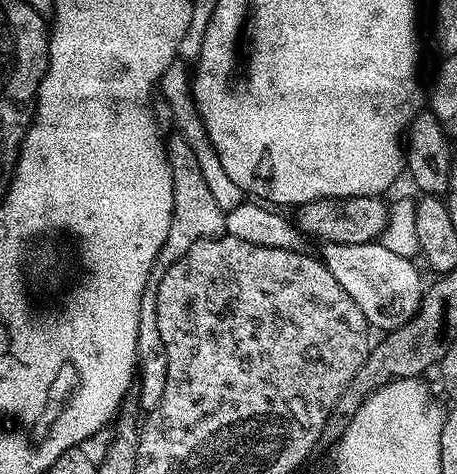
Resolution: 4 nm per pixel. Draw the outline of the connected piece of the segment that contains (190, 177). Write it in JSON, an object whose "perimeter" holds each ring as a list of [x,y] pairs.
{"perimeter":[[[181,138],[169,141],[168,155],[170,157],[170,169],[172,170],[172,186],[174,187],[174,209],[172,210],[172,226],[168,230],[168,238],[157,256],[154,268],[150,272],[149,281],[145,286],[145,292],[140,306],[140,330],[137,336],[137,352],[139,371],[138,376],[144,379],[145,411],[150,411],[161,402],[164,394],[164,385],[167,381],[168,360],[167,351],[164,349],[163,339],[159,332],[156,317],[156,292],[161,278],[168,266],[176,262],[190,247],[201,240],[212,240],[221,236],[226,230],[226,212],[222,211],[212,198],[204,175],[201,173],[200,163],[196,160],[196,154],[188,146],[188,142]]]}

